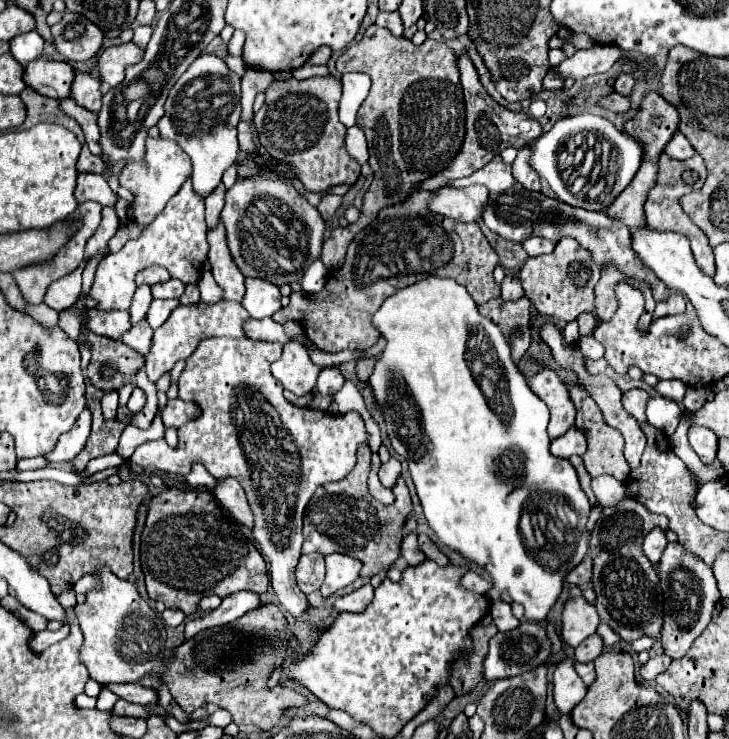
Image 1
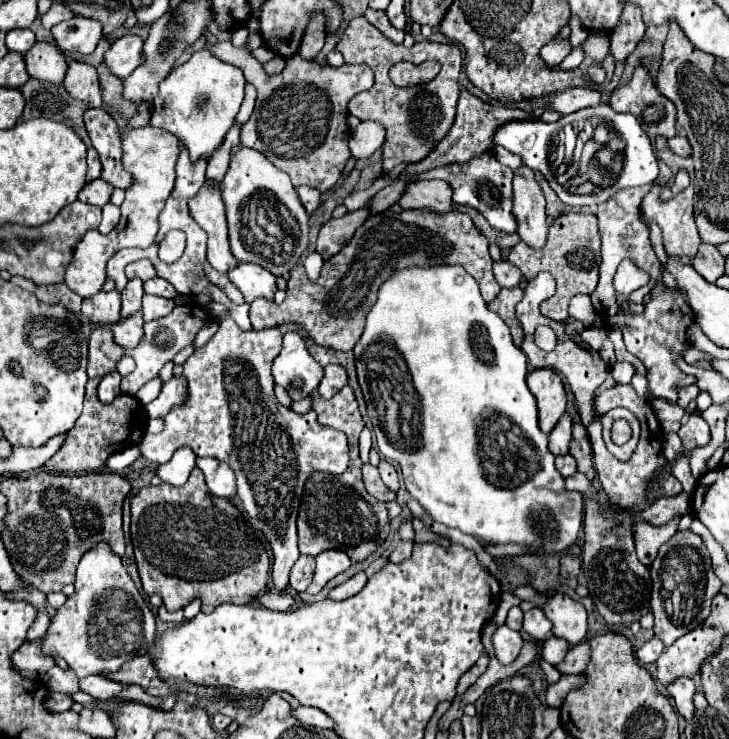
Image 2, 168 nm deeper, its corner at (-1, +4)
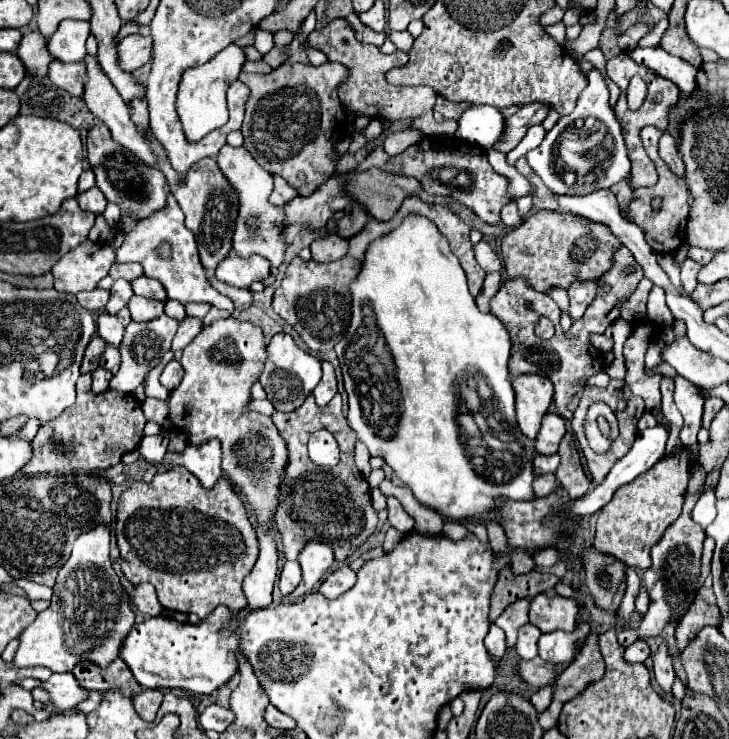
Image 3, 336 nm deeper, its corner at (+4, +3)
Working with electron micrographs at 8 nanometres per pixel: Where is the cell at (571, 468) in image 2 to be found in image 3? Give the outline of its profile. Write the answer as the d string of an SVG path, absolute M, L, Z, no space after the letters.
M535 455L533 459L535 465L535 473L537 475L545 475L545 473L555 473L555 469L559 467L559 455Z

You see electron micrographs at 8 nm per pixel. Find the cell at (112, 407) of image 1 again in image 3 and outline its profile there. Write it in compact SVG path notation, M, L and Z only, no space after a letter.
M99 367L97 371L93 371L93 391L95 393L103 393L109 389L109 381L111 381L111 373L103 367Z

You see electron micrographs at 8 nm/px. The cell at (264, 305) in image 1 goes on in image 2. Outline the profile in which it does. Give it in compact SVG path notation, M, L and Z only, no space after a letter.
M238 262L238 266L228 272L228 278L242 292L242 296L248 304L260 296L264 296L268 300L274 298L276 276L272 272L260 268L260 264Z

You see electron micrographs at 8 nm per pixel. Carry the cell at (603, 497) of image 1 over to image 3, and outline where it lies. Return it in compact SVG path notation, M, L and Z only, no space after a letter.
M541 475L533 481L533 489L535 489L537 497L547 497L549 493L559 489L559 481L555 475Z

